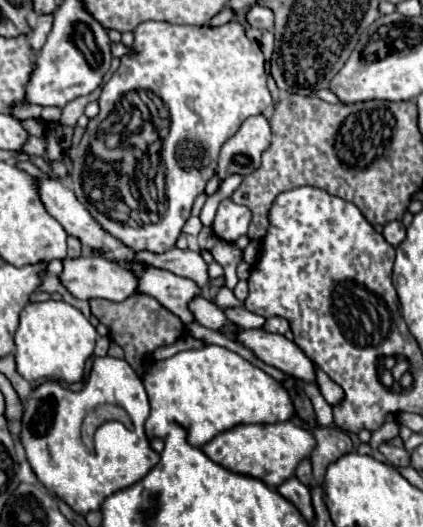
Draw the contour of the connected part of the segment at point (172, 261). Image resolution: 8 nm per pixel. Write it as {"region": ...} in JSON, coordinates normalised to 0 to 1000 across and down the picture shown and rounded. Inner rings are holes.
{"region":[[[407,471],[388,482],[322,478],[322,493],[383,509],[383,512],[397,512],[430,528],[449,528],[454,535],[463,535],[468,546],[487,546],[496,539],[496,528],[487,516],[487,497],[478,493],[478,486],[468,478],[454,478],[454,474]]]}

